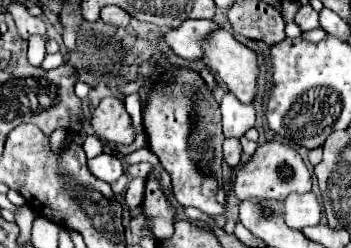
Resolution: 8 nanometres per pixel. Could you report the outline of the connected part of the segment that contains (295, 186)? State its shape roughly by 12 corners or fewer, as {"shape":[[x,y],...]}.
{"shape":[[284,142],[258,144],[236,172],[240,200],[304,194],[312,176]]}

